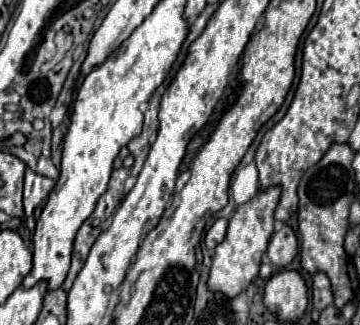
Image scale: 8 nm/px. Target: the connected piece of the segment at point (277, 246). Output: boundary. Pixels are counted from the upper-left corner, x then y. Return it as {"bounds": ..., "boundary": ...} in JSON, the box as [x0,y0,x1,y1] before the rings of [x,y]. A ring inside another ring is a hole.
{"bounds":[268,225,298,269],"boundary":[[[282,225],[280,231],[276,231],[268,243],[268,259],[276,269],[284,269],[292,263],[292,259],[298,253],[298,241],[294,231],[288,225]]]}

